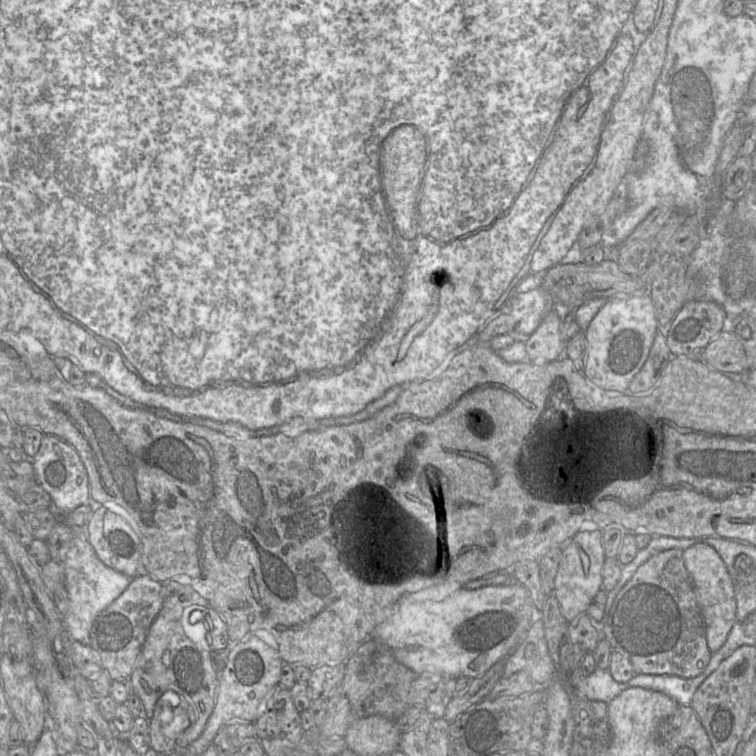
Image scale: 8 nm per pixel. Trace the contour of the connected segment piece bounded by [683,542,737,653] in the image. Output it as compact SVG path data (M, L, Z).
M701 542L688 547L683 551L683 559L705 624L707 645L709 650L714 653L725 643L737 621L733 582L722 558L708 544Z

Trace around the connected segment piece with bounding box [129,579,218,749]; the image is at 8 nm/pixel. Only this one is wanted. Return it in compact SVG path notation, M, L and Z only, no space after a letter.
M173 579L164 584L164 599L159 614L153 621L142 649L131 672L132 692L136 693L143 704L143 715L150 720L154 714L157 700L167 690L180 696L180 706L187 711L189 727L176 740L177 749L185 749L196 740L204 730L211 715L218 689L218 673L213 667L212 652L196 645L185 634L181 618L183 610L190 605L208 607L208 601L192 586L181 584Z

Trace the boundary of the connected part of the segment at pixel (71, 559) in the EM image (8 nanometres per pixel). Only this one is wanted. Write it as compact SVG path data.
M84 527L71 528L73 528L71 547L63 562L69 608L62 621L73 640L89 645L95 619L125 591L133 578L106 566L99 559Z

